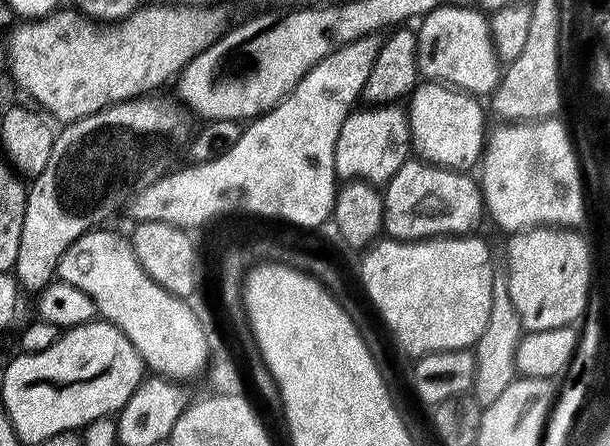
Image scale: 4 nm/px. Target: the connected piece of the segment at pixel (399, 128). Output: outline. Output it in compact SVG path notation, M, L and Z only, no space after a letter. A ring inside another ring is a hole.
M394 104L381 106L362 106L350 113L350 117L340 126L340 138L336 138L336 154L334 155L334 170L339 177L347 181L365 180L375 186L385 185L387 180L393 178L396 170L407 163L411 155L410 121L407 113L398 109Z

